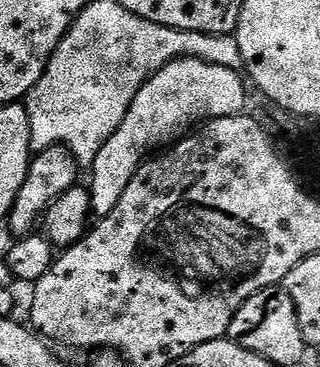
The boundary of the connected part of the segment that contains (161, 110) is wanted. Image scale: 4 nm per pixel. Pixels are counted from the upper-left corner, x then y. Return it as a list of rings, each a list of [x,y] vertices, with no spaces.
[[[182,58],[165,64],[149,81],[145,81],[137,97],[133,97],[133,105],[129,105],[125,121],[121,121],[117,133],[101,145],[101,153],[97,153],[95,162],[91,164],[89,190],[92,208],[99,213],[113,210],[117,201],[121,201],[121,193],[125,193],[125,185],[133,181],[137,169],[148,156],[178,143],[196,125],[244,114],[246,86],[248,84],[240,72],[216,63]]]

